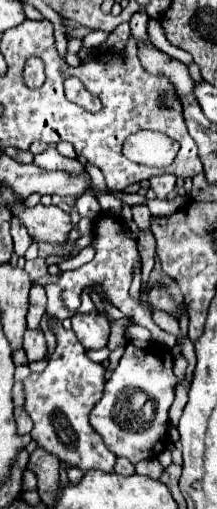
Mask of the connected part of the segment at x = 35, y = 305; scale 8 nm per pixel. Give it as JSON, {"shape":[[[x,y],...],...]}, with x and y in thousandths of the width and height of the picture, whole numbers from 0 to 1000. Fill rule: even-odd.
{"shape":[[[152,558],[134,574],[134,613],[124,613],[124,640],[134,644],[180,644],[180,629],[207,617],[207,566],[189,558]]]}

